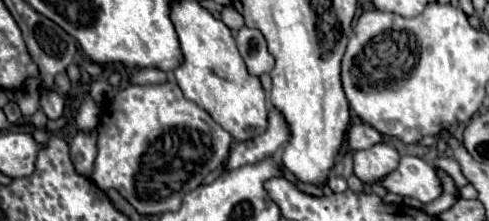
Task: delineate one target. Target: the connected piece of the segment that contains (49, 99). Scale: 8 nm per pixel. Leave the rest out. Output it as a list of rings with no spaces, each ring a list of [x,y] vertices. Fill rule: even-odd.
[[[45,92],[41,96],[41,110],[49,120],[59,120],[63,116],[63,98],[57,92]]]

